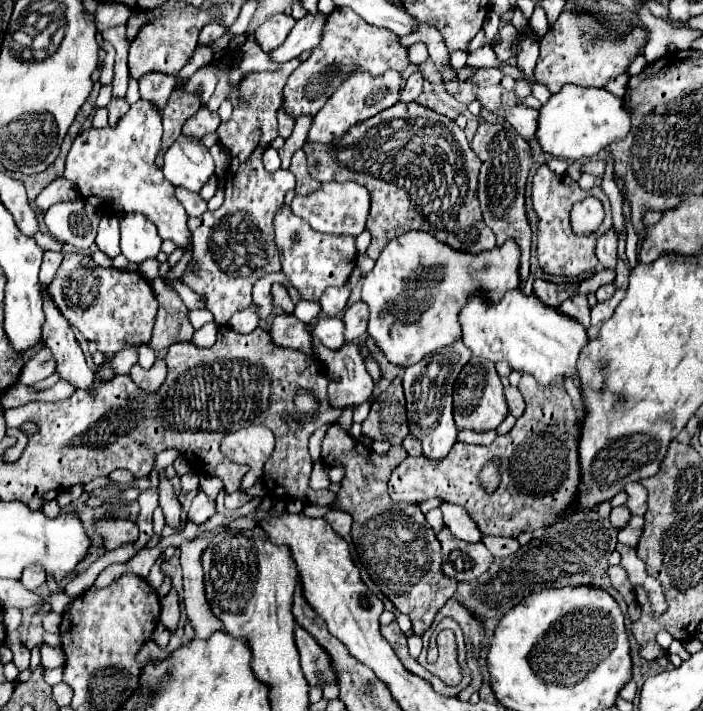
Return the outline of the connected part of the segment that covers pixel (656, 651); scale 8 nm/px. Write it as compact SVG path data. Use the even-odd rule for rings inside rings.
M651 640L651 642L647 642L647 644L643 644L643 646L641 646L639 654L641 654L645 660L655 662L655 660L659 660L661 656L665 656L665 650L663 650L655 640Z

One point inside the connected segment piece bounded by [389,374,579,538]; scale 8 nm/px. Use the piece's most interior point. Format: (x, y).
(539, 464)

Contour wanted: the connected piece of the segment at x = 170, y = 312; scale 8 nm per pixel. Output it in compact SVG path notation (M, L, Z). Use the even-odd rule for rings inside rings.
M161 278L151 280L151 286L159 300L159 314L149 346L159 352L175 342L189 342L193 328L187 320L187 308L181 298L167 284L163 284Z

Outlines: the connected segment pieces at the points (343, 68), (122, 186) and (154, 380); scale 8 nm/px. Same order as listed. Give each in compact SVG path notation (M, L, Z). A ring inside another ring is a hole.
M335 8L327 16L327 24L323 28L323 38L319 46L311 52L311 56L301 62L301 66L289 76L281 96L283 96L283 108L289 112L289 116L313 116L317 114L327 98L337 90L341 80L351 72L349 68L365 68L373 76L383 74L385 70L399 70L403 72L409 66L407 60L407 48L403 48L399 38L389 32L387 28L377 28L361 20L351 8Z
M139 100L131 110L119 120L117 128L103 128L79 134L69 150L65 164L65 178L79 188L85 202L93 204L103 214L121 212L141 212L149 216L163 240L171 240L177 248L187 252L191 242L191 232L187 228L187 212L175 198L175 186L169 184L155 166L157 152L161 152L161 114L149 106L149 102Z
M157 360L155 366L151 370L143 370L139 364L131 368L131 380L145 392L157 392L157 388L161 388L161 384L165 382L165 360Z

